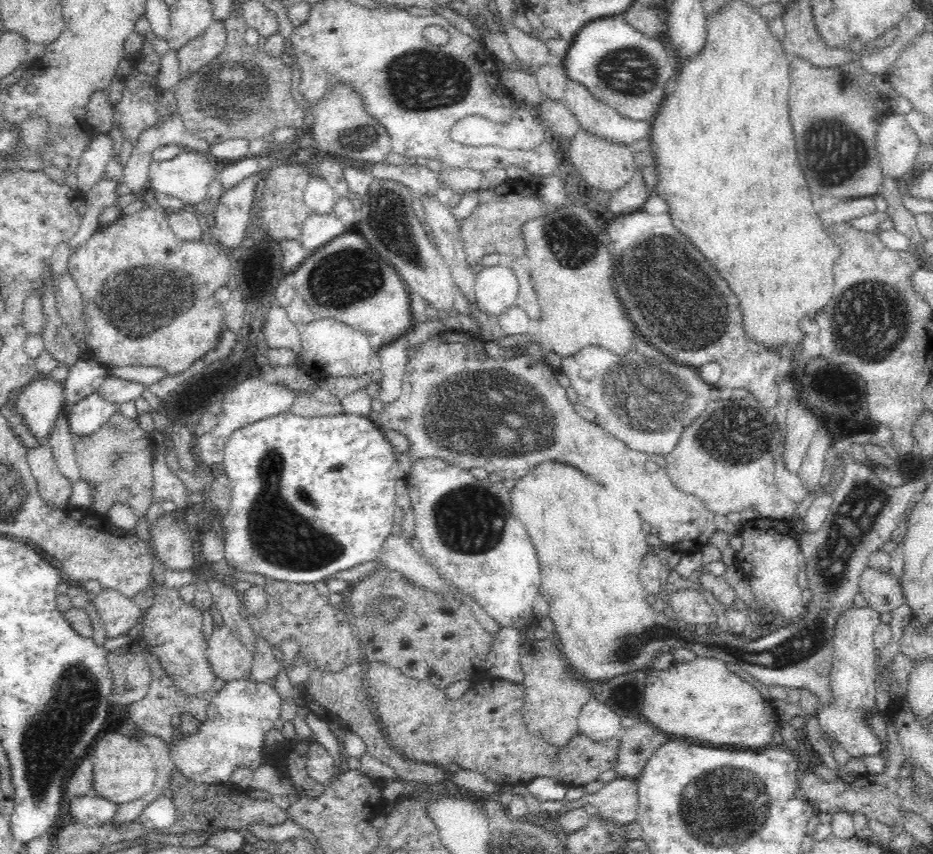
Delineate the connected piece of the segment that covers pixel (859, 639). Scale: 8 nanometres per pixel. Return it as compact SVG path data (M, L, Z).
M856 607L843 610L837 618L833 634L833 666L830 670L832 702L818 713L819 725L824 733L846 749L851 757L880 755L881 740L867 726L867 716L875 709L877 694L877 649L873 643L876 626L881 623L877 610Z

